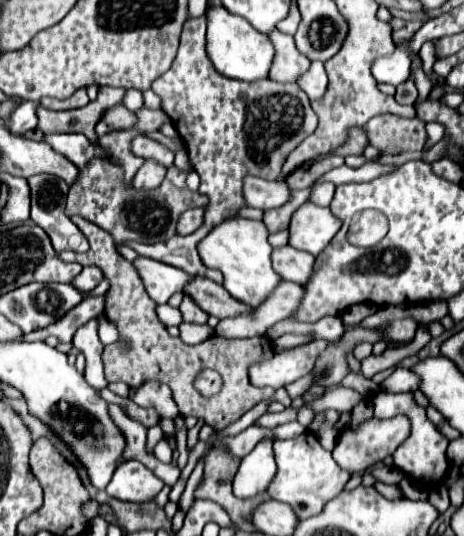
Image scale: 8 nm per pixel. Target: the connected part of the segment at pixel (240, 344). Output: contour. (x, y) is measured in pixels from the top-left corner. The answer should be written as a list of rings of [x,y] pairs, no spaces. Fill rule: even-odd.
[[[75,215],[73,223],[83,231],[91,249],[87,253],[63,251],[59,257],[63,261],[69,261],[69,259],[77,261],[79,265],[95,265],[103,271],[103,275],[109,281],[103,311],[107,313],[109,319],[115,321],[121,336],[119,342],[105,346],[102,352],[107,381],[123,381],[127,385],[137,385],[137,381],[133,381],[133,379],[139,379],[139,385],[141,385],[141,383],[155,379],[155,381],[167,383],[173,391],[173,401],[177,403],[179,413],[185,417],[189,417],[189,415],[199,417],[213,429],[223,429],[223,427],[231,425],[251,407],[255,407],[259,401],[269,399],[273,395],[273,389],[269,391],[269,387],[263,387],[263,389],[253,387],[247,377],[247,367],[253,361],[269,359],[273,355],[273,347],[271,347],[269,339],[265,339],[265,337],[221,339],[221,337],[213,335],[199,345],[185,345],[179,337],[171,337],[167,333],[167,327],[159,321],[159,317],[155,313],[157,305],[145,293],[133,263],[125,261],[117,253],[113,237],[109,237],[109,233],[105,233],[101,227],[85,221],[83,217]],[[207,367],[215,369],[223,377],[223,389],[219,395],[215,395],[215,393],[219,391],[221,381],[209,381],[203,377],[203,373],[199,373],[201,369],[207,369]],[[193,379],[195,379],[195,387],[193,387]],[[195,389],[205,397],[201,397]],[[209,395],[215,395],[215,397],[209,397]]]

